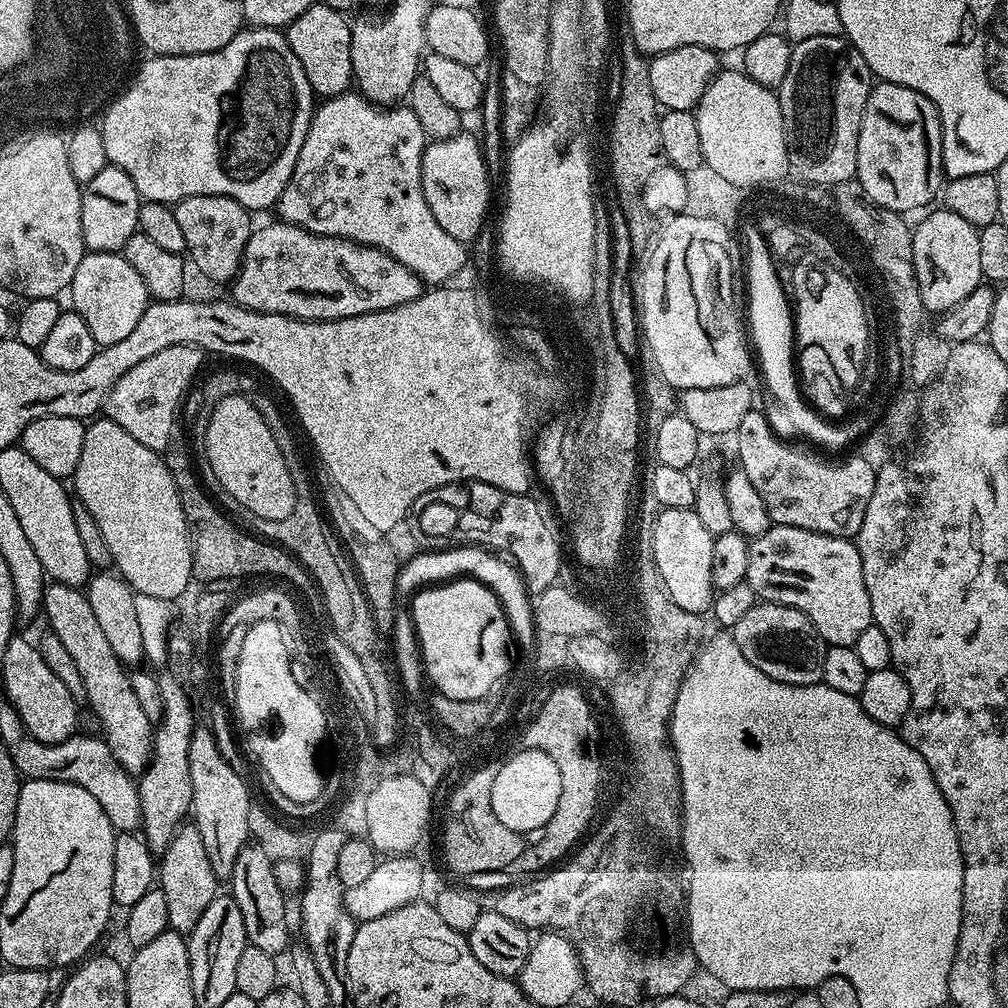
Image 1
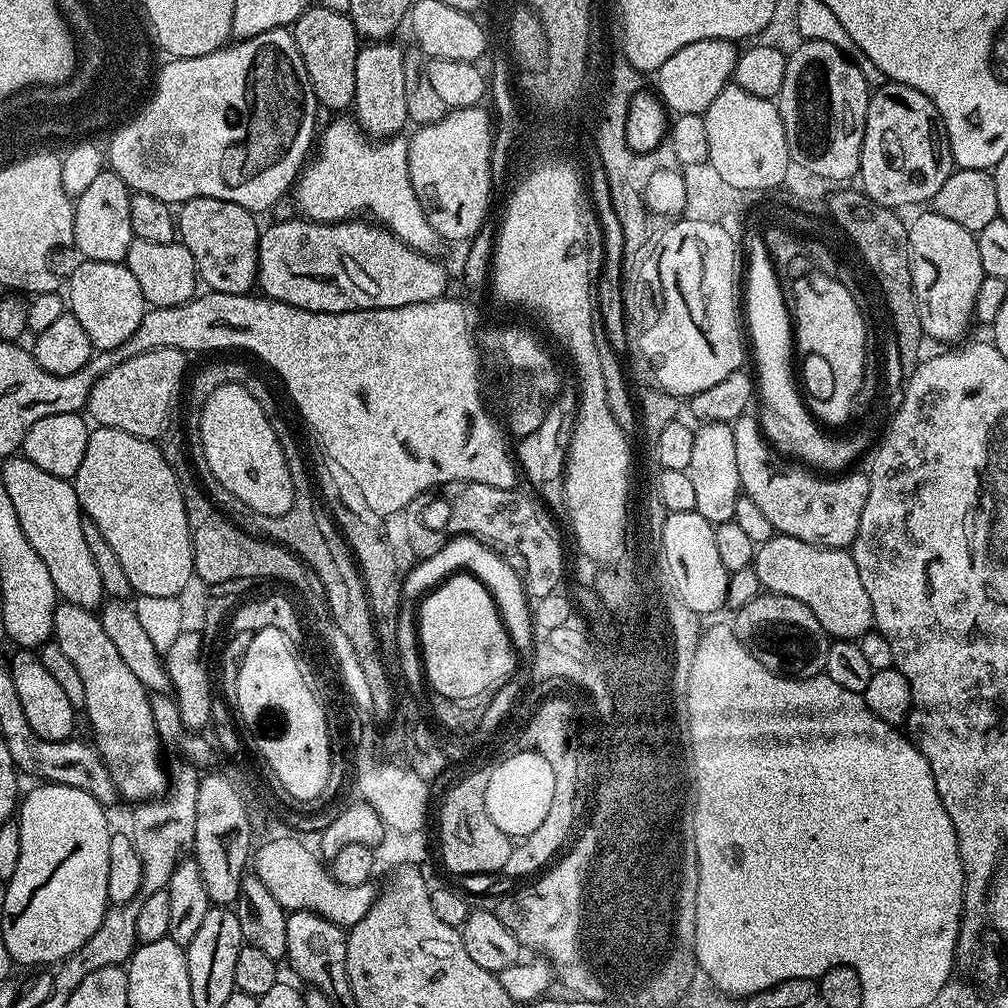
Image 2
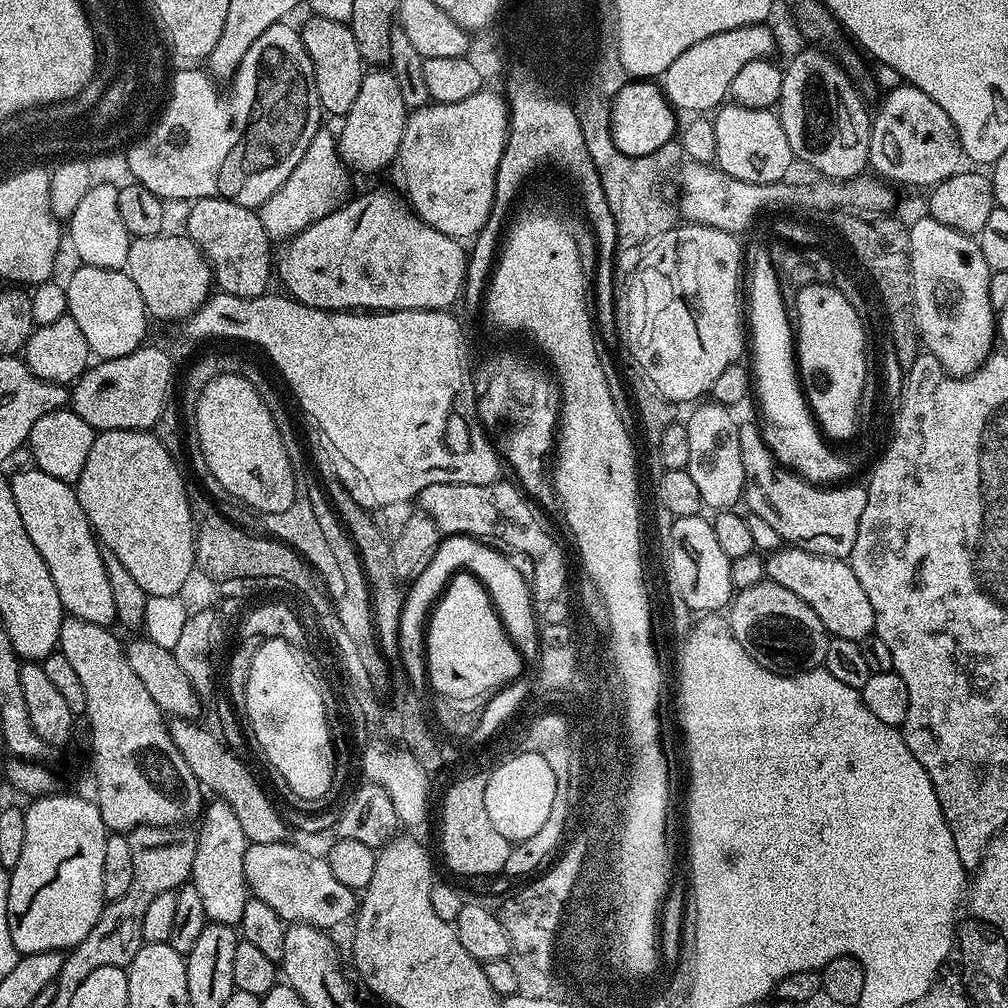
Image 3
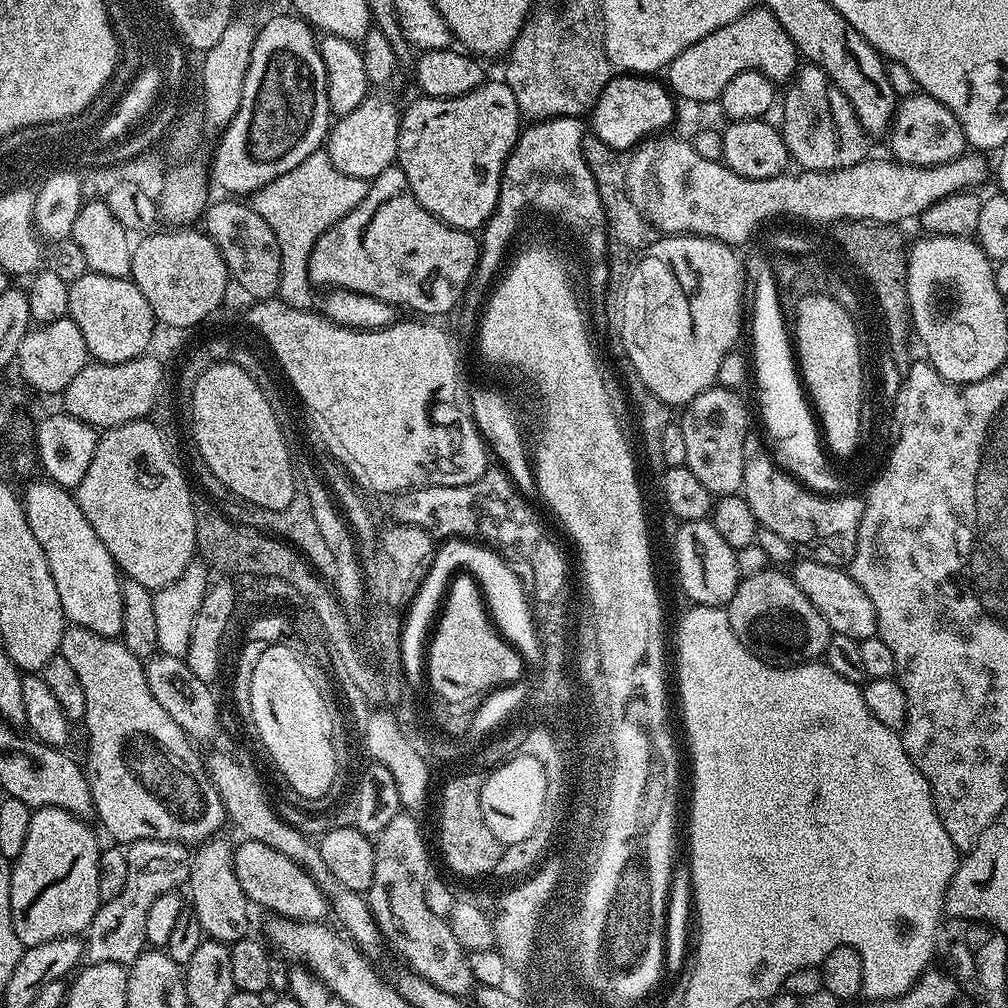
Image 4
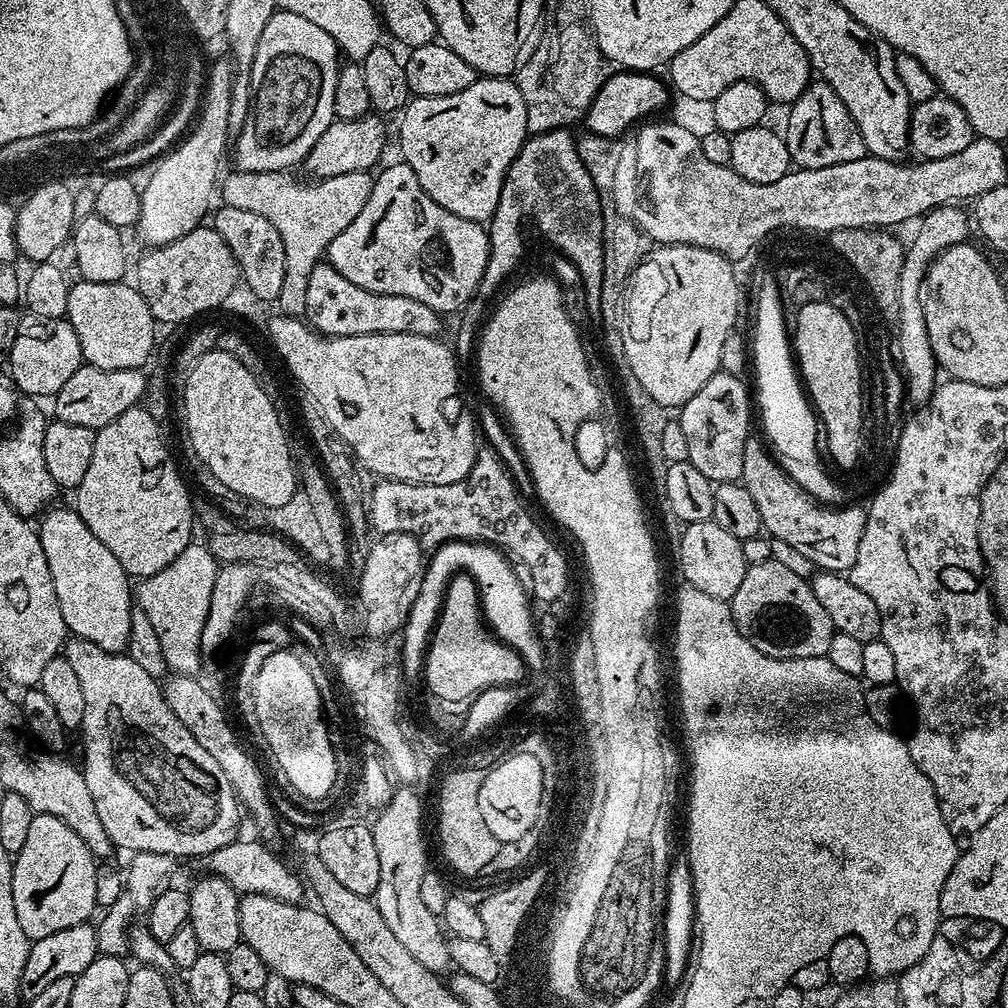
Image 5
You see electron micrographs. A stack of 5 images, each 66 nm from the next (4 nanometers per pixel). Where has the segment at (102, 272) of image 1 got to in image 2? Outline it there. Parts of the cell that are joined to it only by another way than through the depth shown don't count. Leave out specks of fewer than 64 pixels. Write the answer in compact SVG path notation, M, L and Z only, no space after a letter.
M81 259L80 265L66 280L66 304L70 314L82 322L82 330L90 338L93 349L109 352L111 348L122 346L134 330L138 330L138 322L142 322L146 311L142 289L134 274L130 274L127 263L94 262Z

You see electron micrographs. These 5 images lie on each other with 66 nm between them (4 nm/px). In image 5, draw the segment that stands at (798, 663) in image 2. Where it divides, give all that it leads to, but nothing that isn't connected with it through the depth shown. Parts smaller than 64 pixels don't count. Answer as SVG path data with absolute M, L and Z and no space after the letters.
M771 559L750 564L746 578L742 578L738 590L734 590L730 607L742 638L746 638L754 650L762 650L762 654L770 658L818 658L827 656L830 650L834 631L830 614L826 614L822 602L814 598L811 583L793 574L782 562Z

